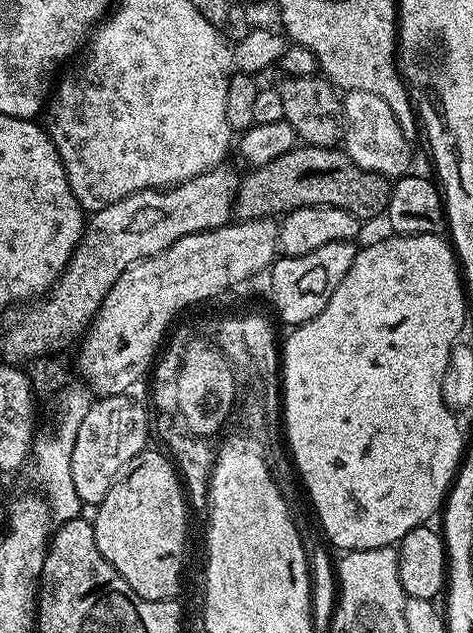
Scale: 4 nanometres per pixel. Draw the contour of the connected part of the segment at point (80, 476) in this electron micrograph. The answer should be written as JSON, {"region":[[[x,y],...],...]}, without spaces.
{"region":[[[112,394],[99,397],[88,408],[88,416],[80,424],[80,432],[76,432],[76,444],[72,444],[72,485],[76,487],[76,496],[87,507],[97,508],[108,496],[112,484],[121,478],[131,460],[142,450],[147,449],[149,438],[152,438],[152,422],[146,419],[146,410],[138,402],[133,402],[126,394]]]}

